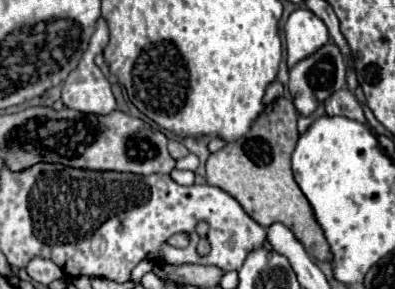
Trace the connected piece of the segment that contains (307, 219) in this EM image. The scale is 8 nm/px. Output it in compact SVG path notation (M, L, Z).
M279 97L253 123L245 137L227 143L217 153L211 153L211 185L231 193L231 197L235 197L243 205L245 213L259 225L269 227L271 223L279 221L297 235L311 257L317 261L331 261L333 257L329 257L329 245L323 237L323 229L319 229L307 197L303 197L303 191L293 179L291 153L297 139L297 109L291 99Z

